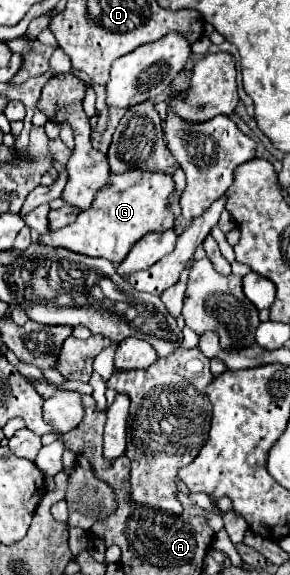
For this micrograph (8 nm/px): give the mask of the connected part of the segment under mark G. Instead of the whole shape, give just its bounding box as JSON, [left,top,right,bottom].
[40,170,176,262]

